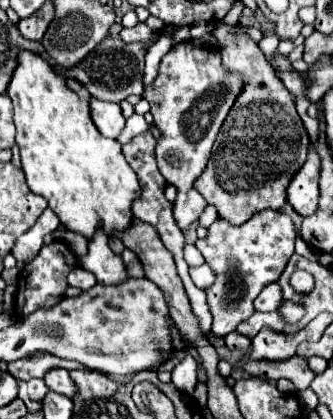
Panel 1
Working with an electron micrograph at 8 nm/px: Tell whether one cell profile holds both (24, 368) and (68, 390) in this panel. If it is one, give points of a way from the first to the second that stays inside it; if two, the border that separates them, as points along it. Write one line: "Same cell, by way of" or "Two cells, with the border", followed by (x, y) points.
Two cells, with the border (43, 379), (46, 376), (46, 373), (50, 371), (50, 369), (64, 368), (67, 369), (69, 372)

